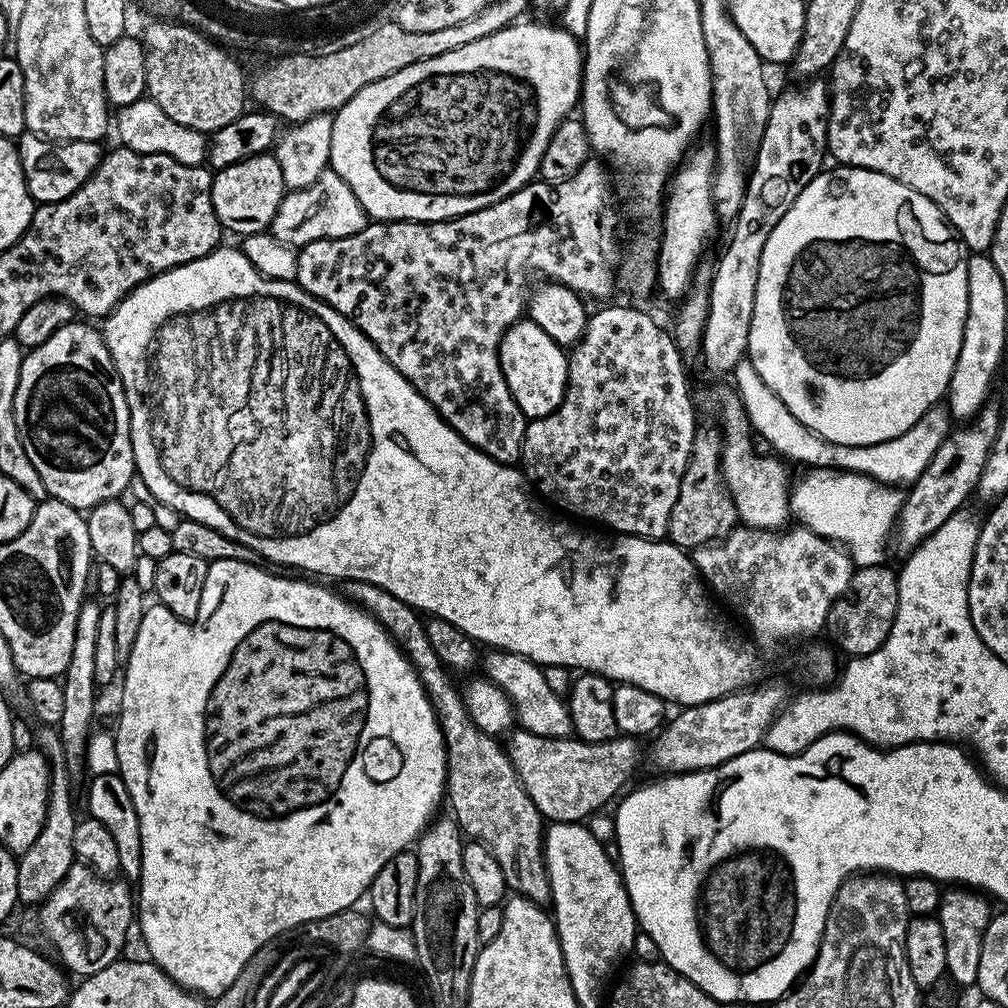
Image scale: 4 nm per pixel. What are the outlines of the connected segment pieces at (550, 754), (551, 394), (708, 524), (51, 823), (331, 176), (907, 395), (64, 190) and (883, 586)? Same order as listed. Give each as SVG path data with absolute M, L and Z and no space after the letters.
M516 730L507 737L506 751L526 794L530 794L545 821L574 824L587 821L591 812L598 811L603 804L611 805L621 795L620 787L635 774L640 764L640 744L639 739L626 735L587 744L579 738L555 740Z
M521 318L506 330L500 343L500 365L514 402L518 402L522 414L528 420L537 420L558 410L558 406L564 401L564 391L568 385L568 356L565 349L556 344L554 338L550 338L550 334L546 334L546 330L542 330L542 326L538 326L530 318Z
M715 423L697 427L690 450L686 474L682 474L682 486L678 486L678 502L670 510L667 539L685 550L695 550L703 544L714 544L732 533L738 517L734 498L730 498L724 475L720 472L720 455L724 434Z
M44 726L35 733L35 747L47 756L51 765L51 784L49 786L48 804L45 806L45 824L38 833L38 838L25 853L18 856L18 902L21 905L43 903L53 892L66 871L76 860L74 850L74 830L78 813L72 806L72 786L68 782L70 773L64 763L64 751L60 741L60 733L55 727Z
M325 170L318 175L312 185L305 188L285 191L282 202L272 219L270 235L283 244L297 250L305 248L310 242L346 238L350 234L358 234L369 223L370 217L354 198L354 190L346 186L346 182L338 173Z
M847 166L830 168L822 170L807 184L802 194L794 198L794 206L786 210L782 222L778 222L770 238L766 238L766 250L762 250L758 270L758 290L754 298L754 318L746 356L752 361L754 370L758 370L762 382L766 382L766 386L770 386L770 390L786 402L790 414L794 414L794 418L798 418L798 422L806 425L811 432L831 444L870 446L898 438L898 434L910 430L910 426L914 426L926 410L937 407L945 399L958 354L962 350L962 330L966 326L968 256L959 235L944 219L940 207L930 202L930 198L918 194L918 190L874 170Z
M25 131L24 135L19 137L18 147L22 162L22 174L26 178L28 192L37 205L53 204L70 198L91 178L94 170L106 155L105 149L100 149L101 145L94 140L49 140L29 131Z
M883 563L857 567L844 593L830 606L826 632L832 635L831 643L845 652L845 657L874 654L890 634L894 618L898 614L897 573L886 568Z

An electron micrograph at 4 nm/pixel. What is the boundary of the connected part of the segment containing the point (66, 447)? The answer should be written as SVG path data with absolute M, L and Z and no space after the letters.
M73 322L62 326L62 330L54 330L54 334L50 334L50 338L46 338L37 348L29 348L25 351L22 370L18 378L18 390L14 394L14 422L18 426L18 438L22 438L22 450L26 450L26 458L34 462L34 470L38 470L40 481L46 486L49 497L66 502L77 510L91 510L102 502L123 497L123 492L125 495L129 491L136 476L136 463L130 438L130 406L126 402L126 390L122 378L116 372L110 350L104 344L101 329L80 323Z

